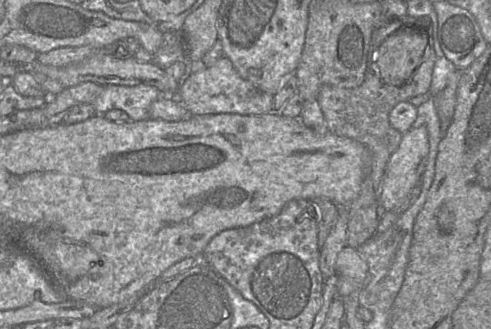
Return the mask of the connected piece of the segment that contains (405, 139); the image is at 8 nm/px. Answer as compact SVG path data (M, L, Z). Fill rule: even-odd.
M425 127L411 128L402 134L397 149L390 155L380 184L380 205L383 212L397 212L412 195L425 169L429 153L428 133Z

